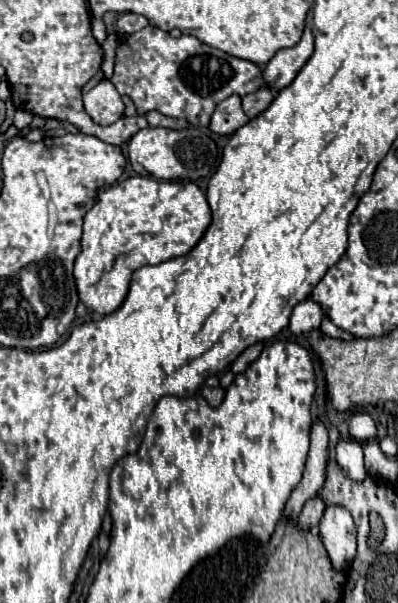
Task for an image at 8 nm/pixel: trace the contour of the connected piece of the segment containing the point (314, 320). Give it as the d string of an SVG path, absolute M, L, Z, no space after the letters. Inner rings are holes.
M306 298L294 306L290 316L290 330L294 334L308 334L320 326L322 318L324 318L322 306L316 304L312 298Z

